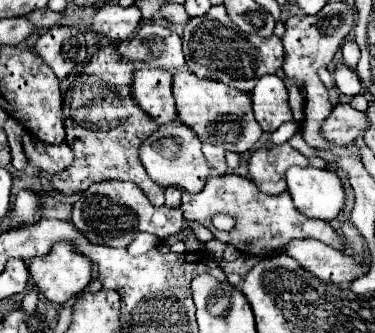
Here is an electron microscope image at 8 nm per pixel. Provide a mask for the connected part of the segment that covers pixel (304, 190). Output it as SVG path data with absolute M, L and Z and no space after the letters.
M289 168L287 170L289 194L299 212L307 218L331 222L347 206L347 194L341 178L325 168Z

